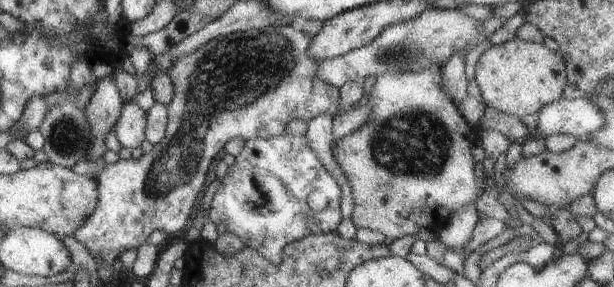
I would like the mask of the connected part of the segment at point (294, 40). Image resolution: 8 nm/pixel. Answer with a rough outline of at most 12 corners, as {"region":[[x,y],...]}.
{"region":[[290,24],[166,71],[164,138],[105,164],[73,234],[111,266],[182,236],[228,139],[338,112]]}

